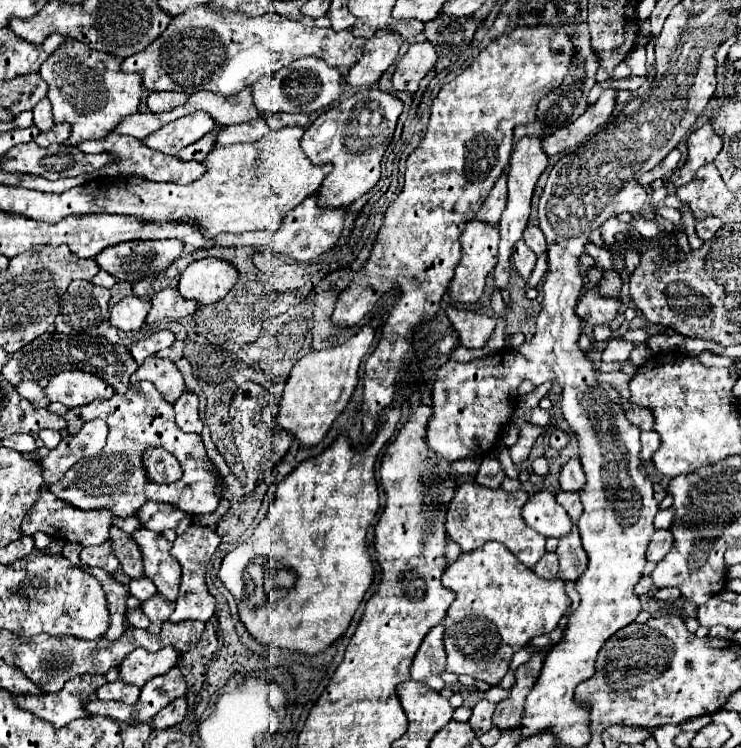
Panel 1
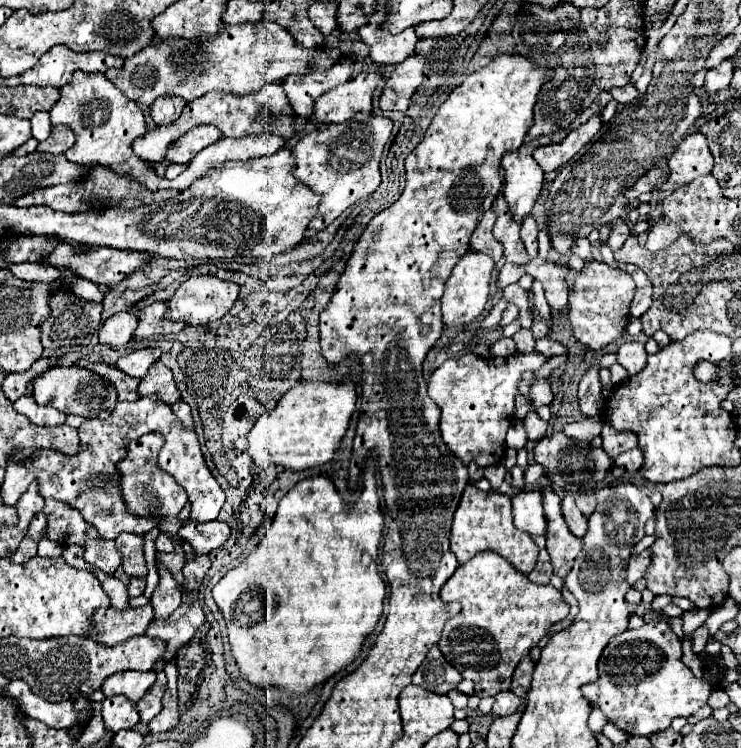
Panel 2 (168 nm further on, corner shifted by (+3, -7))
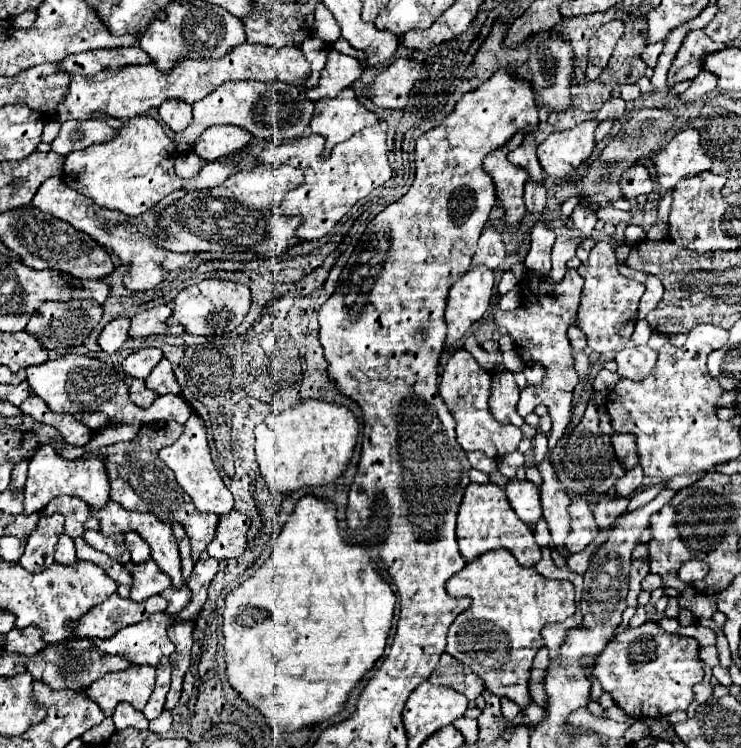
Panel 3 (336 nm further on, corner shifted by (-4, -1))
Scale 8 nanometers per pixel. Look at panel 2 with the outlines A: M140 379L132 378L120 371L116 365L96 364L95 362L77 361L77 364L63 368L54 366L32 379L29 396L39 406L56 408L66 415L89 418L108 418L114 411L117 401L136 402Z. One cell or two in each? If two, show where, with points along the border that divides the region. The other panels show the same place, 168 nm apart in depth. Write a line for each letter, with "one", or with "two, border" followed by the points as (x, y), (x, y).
A: two, border (76, 364), (87, 366), (107, 379), (116, 390), (117, 400)

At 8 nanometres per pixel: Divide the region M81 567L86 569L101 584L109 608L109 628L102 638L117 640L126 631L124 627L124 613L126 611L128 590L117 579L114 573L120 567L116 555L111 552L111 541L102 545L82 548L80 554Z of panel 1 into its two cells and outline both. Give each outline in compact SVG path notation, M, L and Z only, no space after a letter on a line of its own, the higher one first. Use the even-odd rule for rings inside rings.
M111 541L102 545L87 546L82 548L80 554L80 564L86 568L100 568L105 570L109 575L114 575L120 567L116 555L111 552Z
M86 568L90 575L93 575L101 584L109 608L109 628L102 638L117 640L118 636L126 631L124 627L124 613L126 611L127 598L130 596L128 590L114 575L109 575L100 568Z

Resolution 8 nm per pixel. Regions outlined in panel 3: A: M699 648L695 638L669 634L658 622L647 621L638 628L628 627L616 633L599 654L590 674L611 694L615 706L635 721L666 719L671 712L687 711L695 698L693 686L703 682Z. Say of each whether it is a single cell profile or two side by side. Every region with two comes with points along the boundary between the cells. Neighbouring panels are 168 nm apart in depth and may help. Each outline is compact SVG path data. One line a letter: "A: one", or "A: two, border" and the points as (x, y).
A: one

